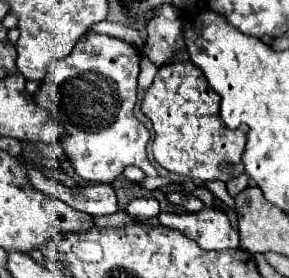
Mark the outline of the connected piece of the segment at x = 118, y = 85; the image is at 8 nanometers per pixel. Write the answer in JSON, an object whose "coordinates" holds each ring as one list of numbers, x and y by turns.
{"coordinates":[[88,31,72,53,60,61,52,61,46,79,34,93,36,105,50,111,50,115,66,129,66,137,58,141,66,159,72,163,74,171,92,183,112,183,128,165,138,165,146,175,158,175,146,157,146,143,150,139,148,129,134,117,136,105,136,79,140,73,140,53,134,45,120,41,116,37,98,35]]}

